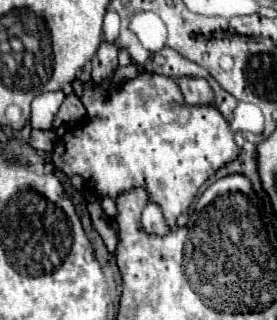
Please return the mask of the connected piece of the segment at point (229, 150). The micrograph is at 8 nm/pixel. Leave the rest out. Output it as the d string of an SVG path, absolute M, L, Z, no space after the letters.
M145 71L135 79L121 83L119 87L111 87L111 81L83 83L79 79L75 79L71 87L73 93L85 105L89 121L77 133L63 135L61 141L55 145L55 167L59 167L69 177L83 177L97 193L101 193L103 197L107 195L111 199L133 187L145 187L149 191L151 201L161 205L163 215L171 227L175 227L175 219L189 209L199 187L221 167L235 161L239 155L239 147L233 141L235 133L231 131L225 117L213 105L197 107L183 103L181 91L171 77L167 77L167 81L159 81L159 75Z

